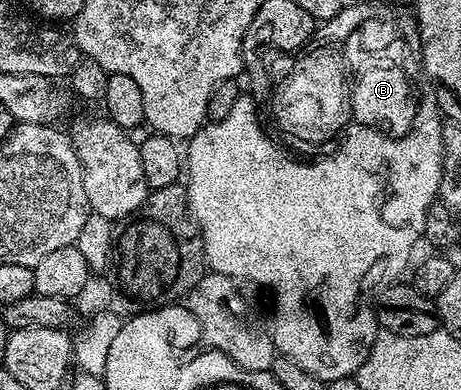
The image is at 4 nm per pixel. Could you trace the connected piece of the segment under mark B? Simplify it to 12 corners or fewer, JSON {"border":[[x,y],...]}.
{"border":[[365,20],[343,42],[351,118],[390,138],[418,105],[396,62],[378,55],[386,27]]}

